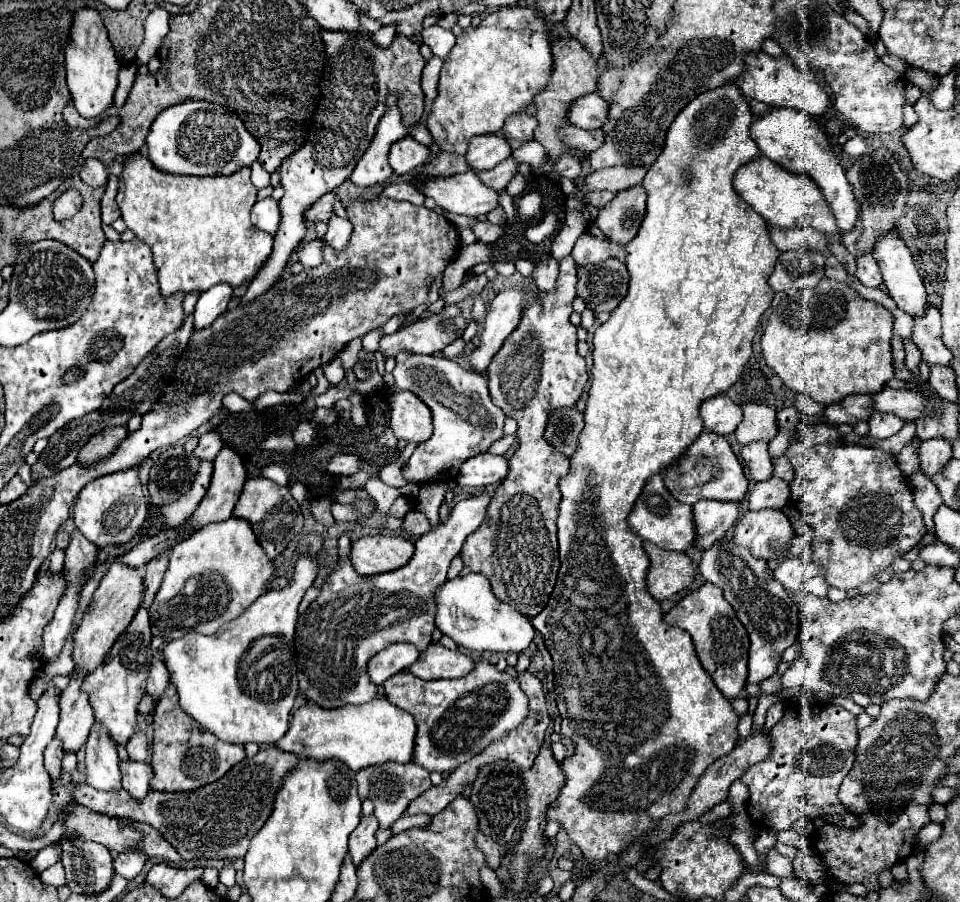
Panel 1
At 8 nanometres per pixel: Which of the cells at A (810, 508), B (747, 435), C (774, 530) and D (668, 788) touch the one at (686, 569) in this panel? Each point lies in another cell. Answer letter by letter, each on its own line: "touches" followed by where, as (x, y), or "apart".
A: apart
B: apart
C: apart
D: touches (647, 573)

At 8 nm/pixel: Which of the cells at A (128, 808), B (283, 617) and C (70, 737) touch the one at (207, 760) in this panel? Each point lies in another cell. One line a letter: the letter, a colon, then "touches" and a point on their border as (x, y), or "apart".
A: touches (198, 787)
B: touches (199, 722)
C: apart

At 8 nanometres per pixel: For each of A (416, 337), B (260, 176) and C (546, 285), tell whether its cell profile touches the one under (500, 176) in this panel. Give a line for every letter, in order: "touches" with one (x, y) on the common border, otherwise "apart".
A: apart
B: apart
C: apart

